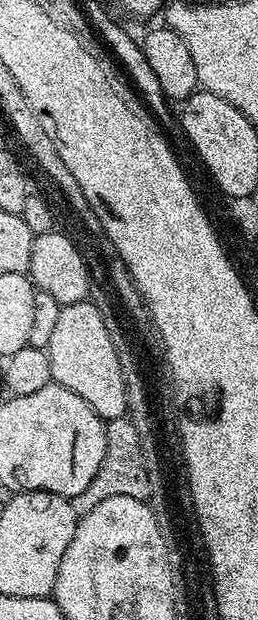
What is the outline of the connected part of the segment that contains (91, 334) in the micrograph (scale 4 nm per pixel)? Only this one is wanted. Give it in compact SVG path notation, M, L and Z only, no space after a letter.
M94 301L63 306L45 351L52 364L52 379L57 385L76 392L76 396L87 402L103 420L127 417L125 376L117 359L117 350Z

